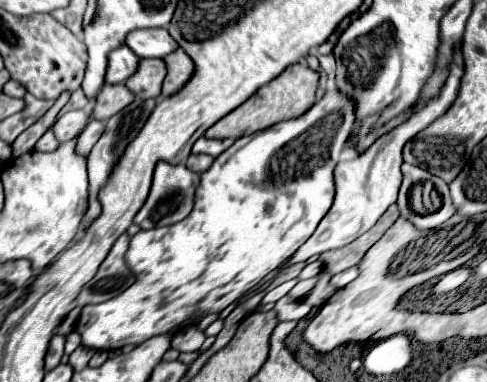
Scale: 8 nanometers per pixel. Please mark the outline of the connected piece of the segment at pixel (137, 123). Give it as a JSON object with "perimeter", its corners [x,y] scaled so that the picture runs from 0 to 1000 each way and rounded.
{"perimeter":[[[277,257],[261,283],[253,283],[248,293],[240,293],[236,304],[228,304],[220,314],[220,335],[211,346],[211,356],[199,366],[199,377],[191,382],[191,393],[183,398],[179,408],[179,445],[183,445],[183,545],[175,555],[175,571],[170,571],[170,586],[166,586],[166,602],[158,613],[158,623],[183,597],[183,586],[207,560],[207,534],[203,534],[203,497],[220,482],[224,461],[228,461],[228,445],[240,435],[240,424],[248,419],[257,387],[277,366],[277,356],[290,346],[290,335],[298,330],[306,298],[314,293],[318,283],[318,262],[290,262],[290,257]]]}

